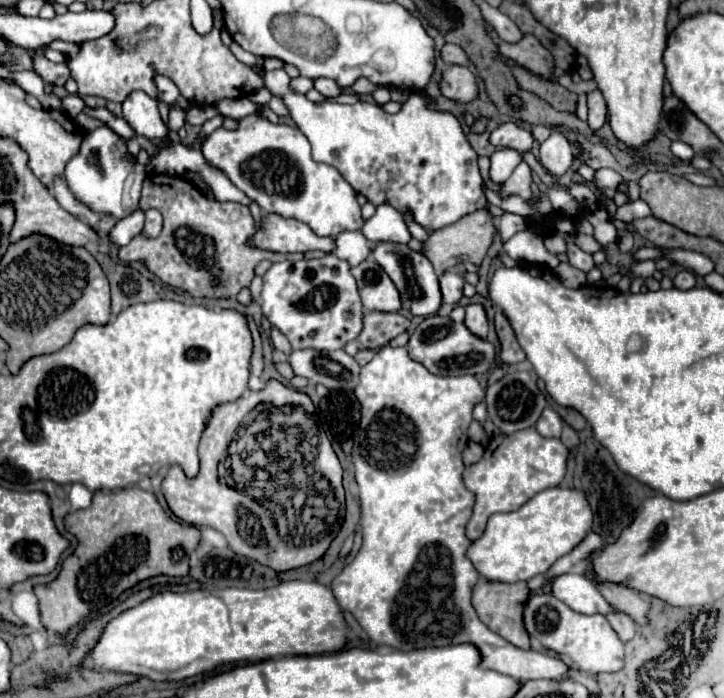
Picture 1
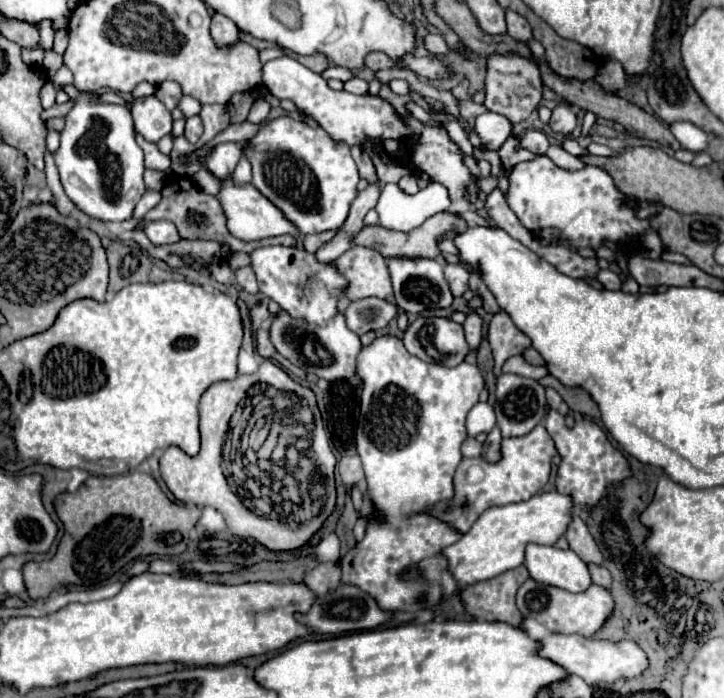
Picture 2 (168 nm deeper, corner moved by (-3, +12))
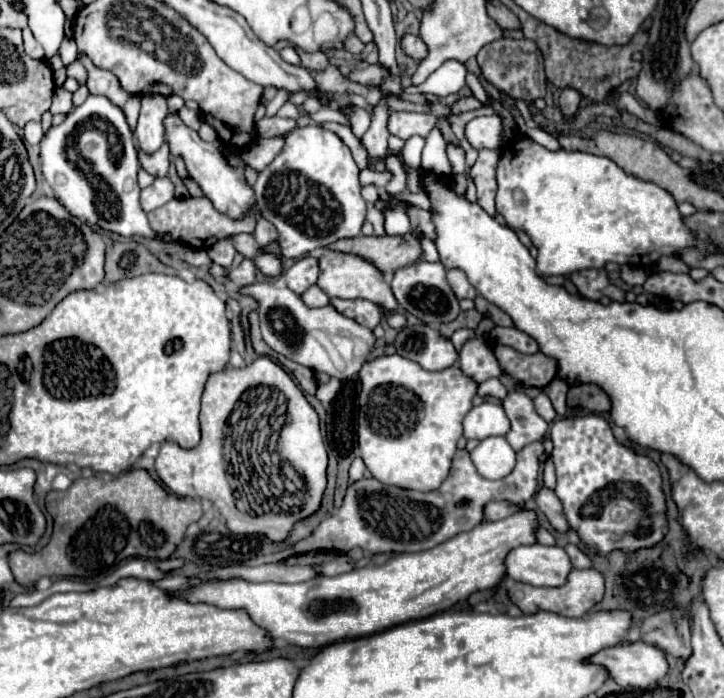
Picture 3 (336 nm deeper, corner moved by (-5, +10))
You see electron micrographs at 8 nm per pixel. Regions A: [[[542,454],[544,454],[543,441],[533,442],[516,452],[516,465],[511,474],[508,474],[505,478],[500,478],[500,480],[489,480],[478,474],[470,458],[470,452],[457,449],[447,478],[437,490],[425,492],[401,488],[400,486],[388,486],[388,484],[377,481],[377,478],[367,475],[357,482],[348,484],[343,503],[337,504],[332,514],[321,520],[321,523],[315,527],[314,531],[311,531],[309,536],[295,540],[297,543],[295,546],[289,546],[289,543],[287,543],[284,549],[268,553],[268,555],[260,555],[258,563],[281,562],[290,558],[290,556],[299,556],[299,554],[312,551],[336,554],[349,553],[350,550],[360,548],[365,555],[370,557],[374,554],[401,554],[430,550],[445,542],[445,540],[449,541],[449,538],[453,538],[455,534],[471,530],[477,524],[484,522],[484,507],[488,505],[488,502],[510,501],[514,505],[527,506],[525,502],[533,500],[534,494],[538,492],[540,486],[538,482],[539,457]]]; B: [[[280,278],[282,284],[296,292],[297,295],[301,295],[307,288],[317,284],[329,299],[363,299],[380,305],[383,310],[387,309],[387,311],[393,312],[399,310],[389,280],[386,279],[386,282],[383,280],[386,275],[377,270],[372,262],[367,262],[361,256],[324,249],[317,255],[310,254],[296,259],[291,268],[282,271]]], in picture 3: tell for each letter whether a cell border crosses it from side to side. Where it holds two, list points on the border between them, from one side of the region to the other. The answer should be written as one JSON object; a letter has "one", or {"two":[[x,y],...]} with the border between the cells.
{"A":"one","B":{"two":[[317,255],[318,273],[314,281],[315,283]]}}

